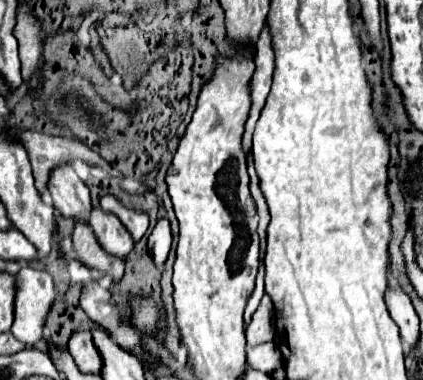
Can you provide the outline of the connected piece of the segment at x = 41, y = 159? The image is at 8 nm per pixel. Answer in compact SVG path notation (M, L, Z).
M19 130L17 140L21 140L21 146L29 154L37 190L43 190L47 186L49 172L55 166L59 166L63 162L69 162L71 158L79 158L79 160L85 160L93 166L101 166L111 176L121 176L119 170L111 168L97 152L93 152L83 142L49 136L49 134L41 134L41 132L35 132L35 130Z

